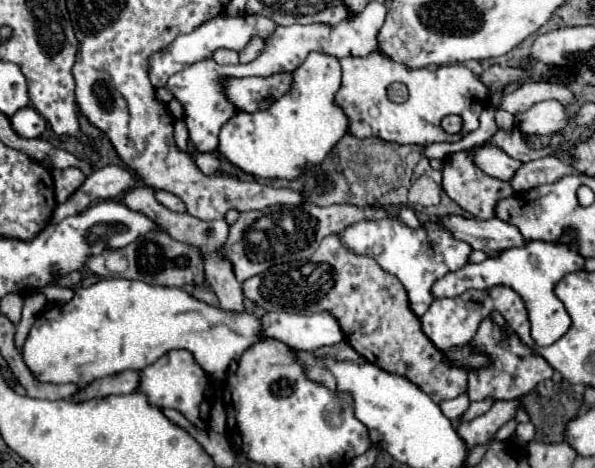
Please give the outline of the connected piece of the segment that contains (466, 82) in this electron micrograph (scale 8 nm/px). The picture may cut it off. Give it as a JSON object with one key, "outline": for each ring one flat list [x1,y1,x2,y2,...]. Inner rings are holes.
{"outline":[[371,53,369,57,343,57,341,61,341,87,337,91,337,105,343,109,343,113,349,117,349,135,353,137,379,137,383,141,393,141,401,145,431,145,441,141,459,141,463,135,475,131,479,127,479,113,483,111,485,103,489,103,489,89,463,65,431,65,423,69,407,69,401,63,395,63,387,59,381,53],[391,83,403,83,409,89,409,99,405,103,393,103,387,97,387,85],[445,115,459,115,463,121,463,129,457,135,449,135,441,129,441,119]]}

